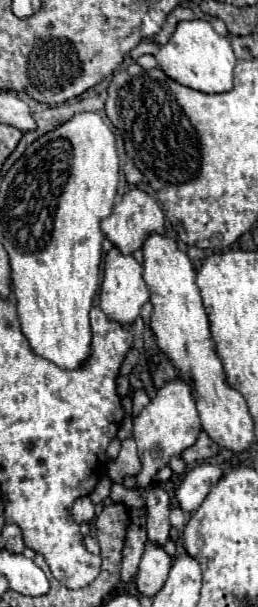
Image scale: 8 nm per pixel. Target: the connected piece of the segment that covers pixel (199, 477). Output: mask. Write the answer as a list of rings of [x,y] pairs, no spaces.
[[[210,462],[200,464],[190,472],[186,472],[186,476],[182,478],[182,484],[176,488],[176,498],[180,508],[184,512],[194,512],[222,476],[224,472]]]

